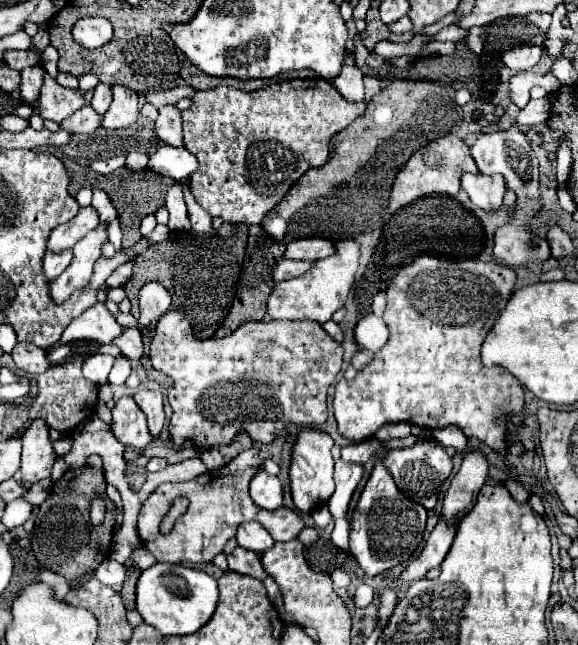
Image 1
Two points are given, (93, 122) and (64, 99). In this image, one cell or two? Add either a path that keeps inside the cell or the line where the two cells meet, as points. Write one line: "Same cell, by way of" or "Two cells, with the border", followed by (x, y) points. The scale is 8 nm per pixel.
Two cells, with the border (60, 125), (64, 120), (66, 120), (66, 118), (72, 116), (74, 112), (80, 110), (80, 108), (82, 108), (82, 106), (85, 106), (87, 103)

